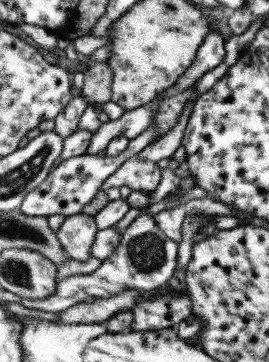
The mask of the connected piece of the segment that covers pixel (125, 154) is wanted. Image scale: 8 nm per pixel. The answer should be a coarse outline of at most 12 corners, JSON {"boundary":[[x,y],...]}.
{"boundary":[[149,126],[107,157],[69,157],[29,191],[26,216],[81,214],[99,185],[157,137]]}

